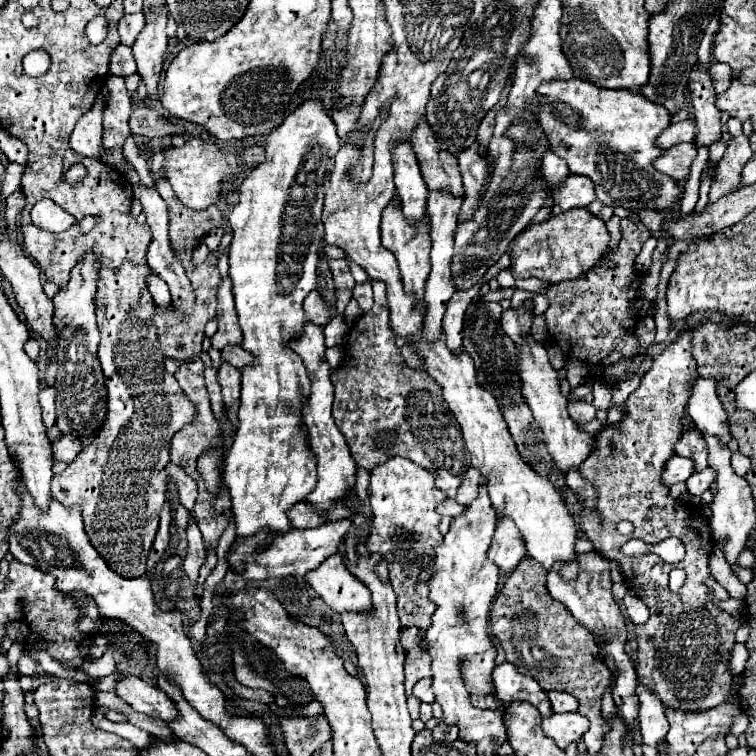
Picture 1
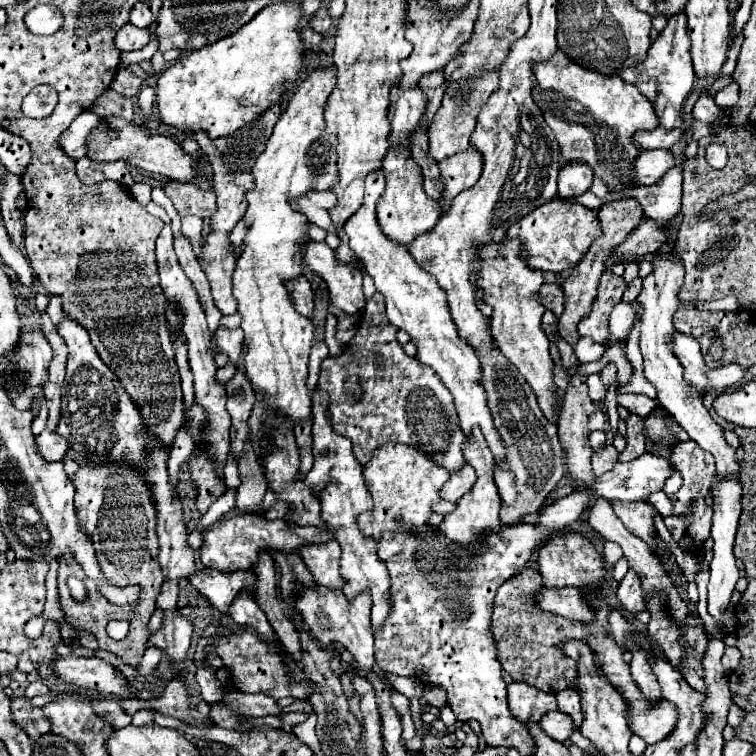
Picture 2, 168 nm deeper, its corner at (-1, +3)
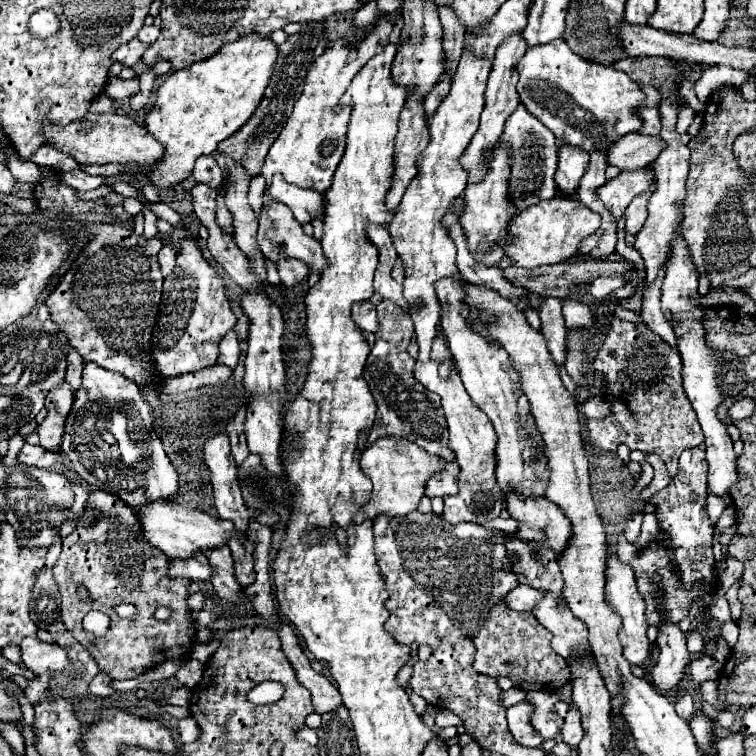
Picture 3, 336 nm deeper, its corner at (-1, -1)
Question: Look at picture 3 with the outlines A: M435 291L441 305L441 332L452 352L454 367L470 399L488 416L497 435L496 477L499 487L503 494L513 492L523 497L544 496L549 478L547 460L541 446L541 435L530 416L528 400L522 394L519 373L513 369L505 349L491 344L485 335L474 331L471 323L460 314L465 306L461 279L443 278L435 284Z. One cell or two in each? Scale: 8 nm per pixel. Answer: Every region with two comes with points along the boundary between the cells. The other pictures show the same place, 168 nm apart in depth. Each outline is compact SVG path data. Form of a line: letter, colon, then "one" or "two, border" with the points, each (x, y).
A: one

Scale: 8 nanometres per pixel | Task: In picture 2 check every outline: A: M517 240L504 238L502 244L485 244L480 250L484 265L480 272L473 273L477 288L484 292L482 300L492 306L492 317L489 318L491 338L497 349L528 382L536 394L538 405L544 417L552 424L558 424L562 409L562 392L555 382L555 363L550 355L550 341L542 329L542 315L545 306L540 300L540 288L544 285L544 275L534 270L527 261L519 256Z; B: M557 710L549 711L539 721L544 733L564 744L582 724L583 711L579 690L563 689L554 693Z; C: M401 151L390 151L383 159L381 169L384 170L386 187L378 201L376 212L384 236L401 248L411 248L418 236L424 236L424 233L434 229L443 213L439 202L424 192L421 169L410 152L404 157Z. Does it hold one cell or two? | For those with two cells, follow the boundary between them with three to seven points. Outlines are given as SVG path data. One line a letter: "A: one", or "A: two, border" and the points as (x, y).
A: one
B: two, border (557, 710), (565, 712), (573, 720), (573, 724), (577, 728)
C: one

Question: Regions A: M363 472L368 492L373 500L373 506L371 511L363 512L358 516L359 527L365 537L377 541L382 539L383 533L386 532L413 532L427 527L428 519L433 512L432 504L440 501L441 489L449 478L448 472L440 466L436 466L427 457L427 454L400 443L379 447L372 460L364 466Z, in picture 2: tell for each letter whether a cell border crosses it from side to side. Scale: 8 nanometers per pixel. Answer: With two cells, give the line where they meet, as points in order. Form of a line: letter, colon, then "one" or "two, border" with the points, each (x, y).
A: one

